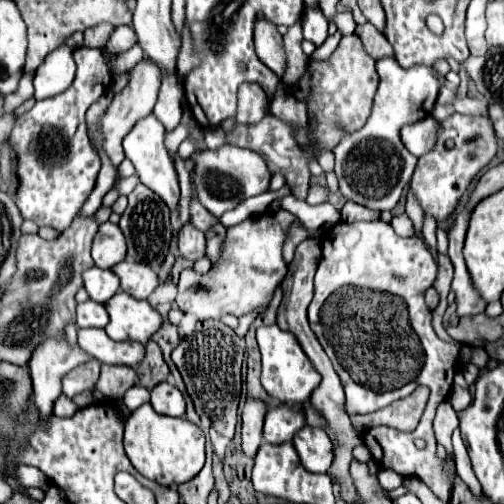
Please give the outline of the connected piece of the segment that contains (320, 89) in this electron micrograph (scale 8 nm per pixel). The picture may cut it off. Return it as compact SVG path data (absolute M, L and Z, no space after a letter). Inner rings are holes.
M355 34L343 36L337 50L329 60L309 62L309 72L297 82L299 94L297 100L309 100L309 124L317 122L317 140L323 148L333 150L335 142L339 142L339 134L343 130L359 130L369 114L373 104L373 94L377 90L377 72L375 60L365 54L359 38Z

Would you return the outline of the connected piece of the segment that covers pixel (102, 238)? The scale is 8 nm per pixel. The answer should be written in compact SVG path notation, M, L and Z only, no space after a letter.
M113 222L101 224L93 238L93 248L91 248L95 266L113 268L121 260L125 260L125 254L127 254L127 244L125 244L125 238L119 226Z

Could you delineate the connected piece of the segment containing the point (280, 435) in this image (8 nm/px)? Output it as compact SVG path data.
M279 404L267 410L263 438L271 444L289 442L297 430L305 426L303 404Z

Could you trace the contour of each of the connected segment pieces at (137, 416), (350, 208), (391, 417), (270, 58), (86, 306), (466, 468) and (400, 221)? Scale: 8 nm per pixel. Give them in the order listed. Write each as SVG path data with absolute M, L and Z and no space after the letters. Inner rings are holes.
M149 404L139 406L125 420L125 454L133 468L161 486L177 486L189 482L205 464L205 436L203 430L187 418L171 418L157 414Z
M345 202L343 210L341 210L341 220L343 222L355 222L355 220L379 220L381 212L377 210L369 210L365 206L359 206L355 202Z
M419 386L413 394L409 394L407 398L401 398L399 402L393 402L391 406L375 412L375 414L367 414L367 416L353 416L351 422L357 430L365 432L373 426L393 426L397 430L403 432L411 432L417 428L419 418L425 410L425 404L429 400L429 390L427 386Z
M259 20L255 26L255 52L259 60L265 62L267 68L271 68L279 78L285 72L285 50L283 50L283 38L277 32L275 24L267 20Z
M87 300L83 304L77 304L77 326L79 328L105 328L109 322L109 314L103 304L97 304L93 300Z
M457 430L457 434L453 434L453 452L455 452L455 464L457 464L457 474L463 478L463 482L469 486L469 490L473 492L473 496L481 496L481 486L471 470L471 462L469 462L469 454L467 448L461 440L461 434Z
M401 214L401 216L395 216L393 220L391 220L391 226L395 228L395 232L399 234L399 236L413 236L413 222L409 220L409 216L407 214Z

